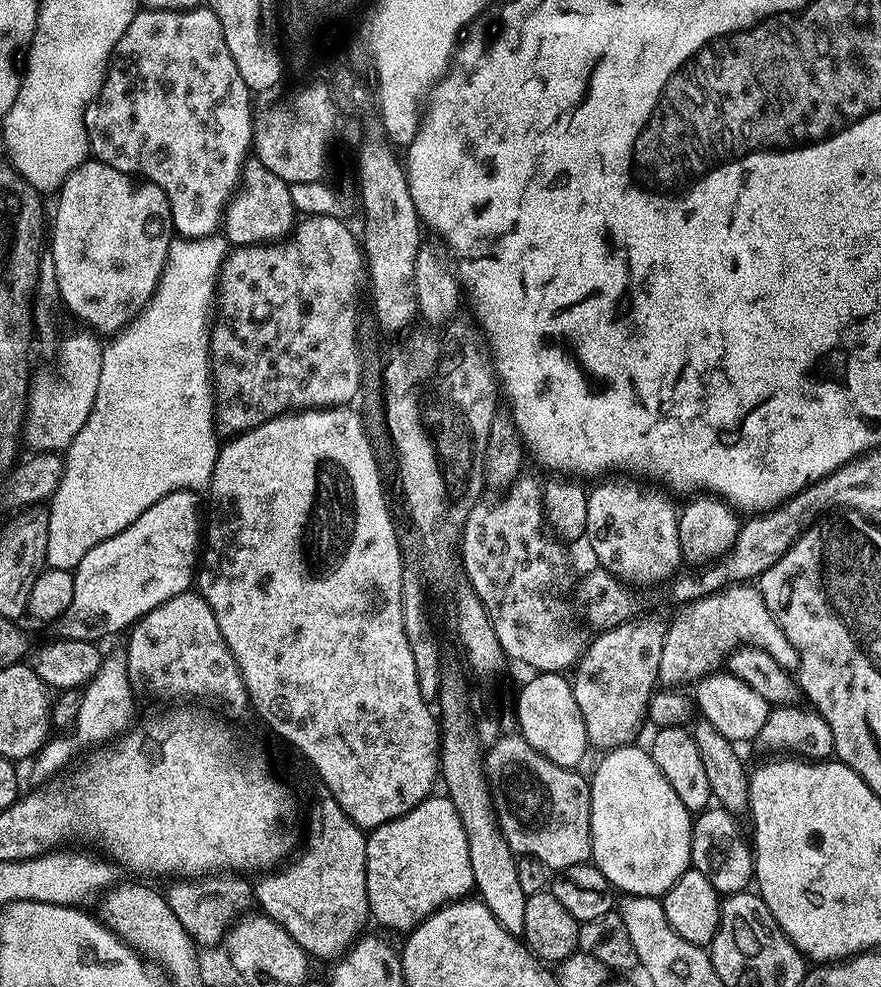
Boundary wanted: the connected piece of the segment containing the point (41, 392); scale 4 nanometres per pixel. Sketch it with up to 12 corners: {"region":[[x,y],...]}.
{"region":[[88,330],[31,377],[26,444],[63,453],[86,426],[105,345]]}

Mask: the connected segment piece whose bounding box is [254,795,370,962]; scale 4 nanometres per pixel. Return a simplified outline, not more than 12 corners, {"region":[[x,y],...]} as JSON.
{"region":[[325,795],[308,849],[254,900],[309,957],[370,924],[365,829]]}

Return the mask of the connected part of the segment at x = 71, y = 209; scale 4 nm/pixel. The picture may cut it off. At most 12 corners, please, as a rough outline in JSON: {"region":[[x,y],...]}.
{"region":[[101,160],[63,177],[63,307],[115,334],[174,239],[158,185]]}

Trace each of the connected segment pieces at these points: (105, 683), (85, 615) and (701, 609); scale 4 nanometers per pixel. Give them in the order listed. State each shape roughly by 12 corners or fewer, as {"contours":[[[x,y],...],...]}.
{"contours":[[[107,653],[79,693],[72,737],[49,739],[33,774],[55,777],[72,752],[133,723],[127,655]],[[199,496],[88,550],[61,639],[98,642],[189,591]],[[759,587],[683,605],[658,667],[668,690],[719,673],[741,646],[795,673],[798,650]]]}

